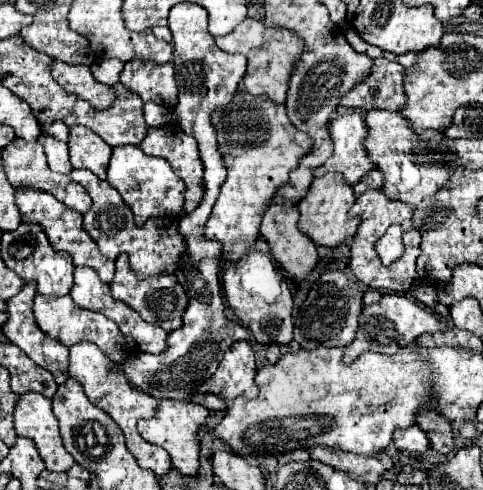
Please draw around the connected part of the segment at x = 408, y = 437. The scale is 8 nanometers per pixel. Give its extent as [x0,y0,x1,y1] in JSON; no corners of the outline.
[393,425,429,453]

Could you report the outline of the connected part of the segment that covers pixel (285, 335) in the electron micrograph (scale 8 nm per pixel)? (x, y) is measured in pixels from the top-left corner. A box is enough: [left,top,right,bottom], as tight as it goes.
[223,267,293,345]

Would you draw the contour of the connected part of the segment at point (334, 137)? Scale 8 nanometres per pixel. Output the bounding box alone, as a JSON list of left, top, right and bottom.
[315,113,375,183]

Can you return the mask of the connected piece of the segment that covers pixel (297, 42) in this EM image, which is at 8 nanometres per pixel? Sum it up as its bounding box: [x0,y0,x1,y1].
[215,19,303,105]

